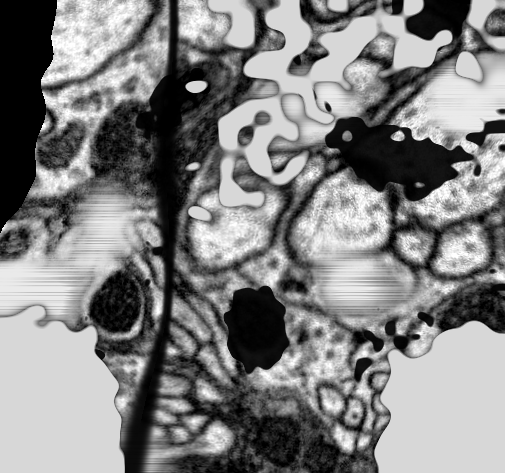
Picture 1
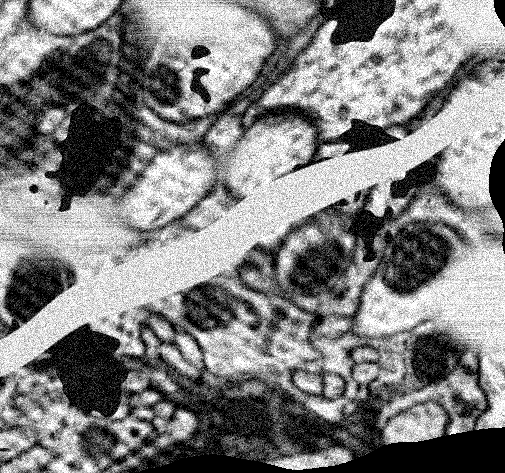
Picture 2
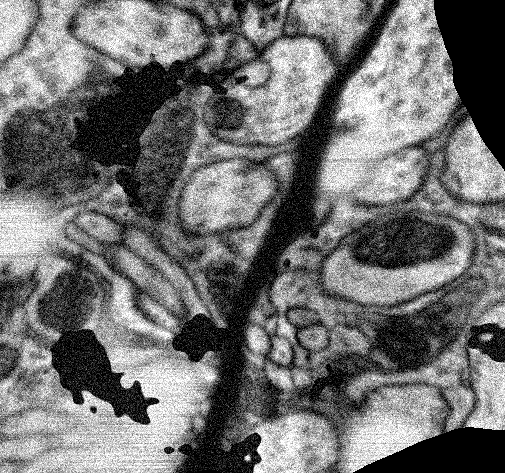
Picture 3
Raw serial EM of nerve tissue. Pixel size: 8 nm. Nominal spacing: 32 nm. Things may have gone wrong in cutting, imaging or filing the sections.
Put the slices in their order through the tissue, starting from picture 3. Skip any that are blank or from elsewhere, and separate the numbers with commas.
3, 1, 2

